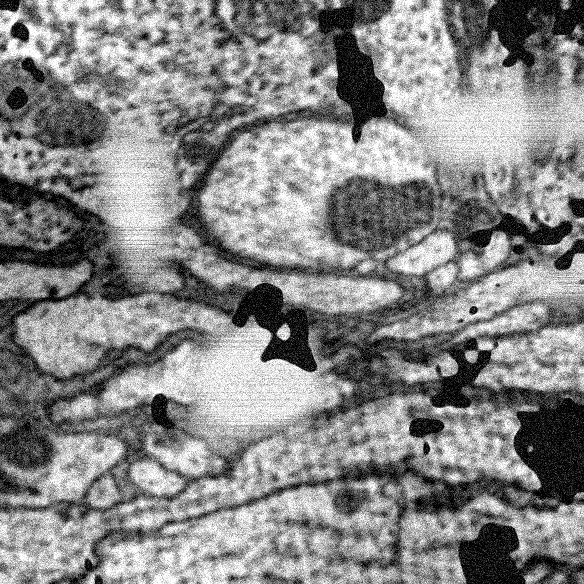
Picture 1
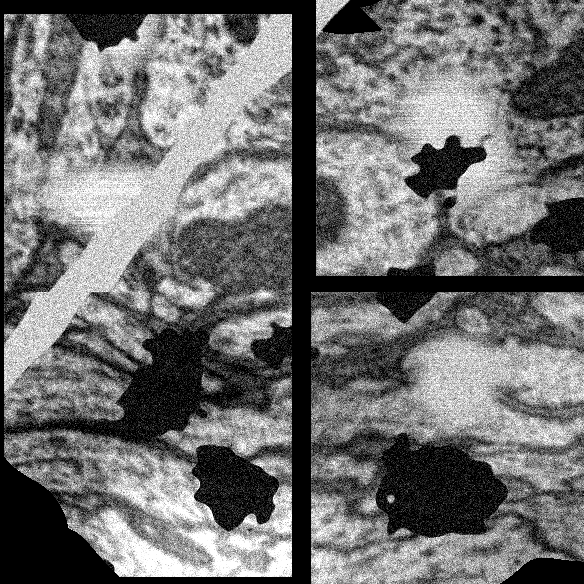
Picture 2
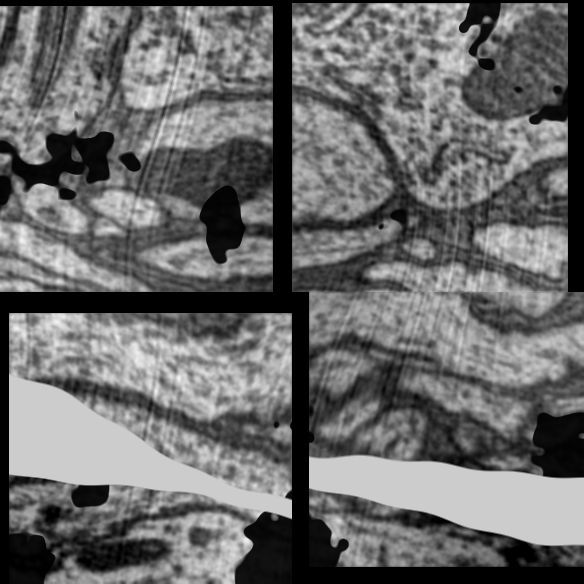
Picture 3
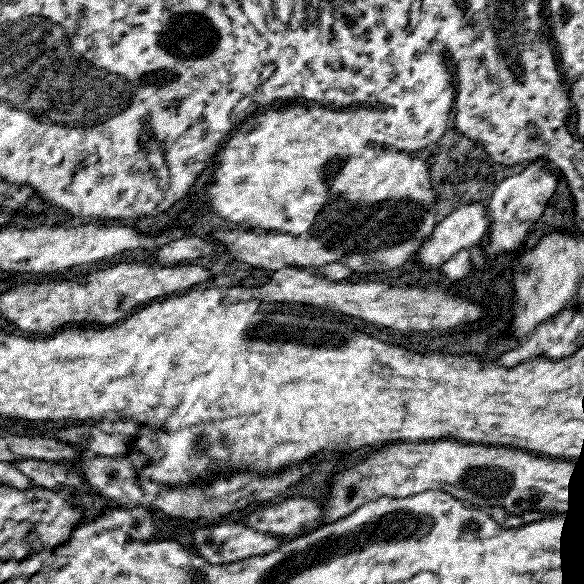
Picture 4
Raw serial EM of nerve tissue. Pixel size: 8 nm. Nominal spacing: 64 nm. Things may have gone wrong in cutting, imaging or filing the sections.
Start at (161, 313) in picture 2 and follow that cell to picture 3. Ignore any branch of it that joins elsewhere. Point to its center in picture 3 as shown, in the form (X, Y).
(103, 229)

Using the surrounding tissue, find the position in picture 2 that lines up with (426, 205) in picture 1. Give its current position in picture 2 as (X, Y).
(189, 248)

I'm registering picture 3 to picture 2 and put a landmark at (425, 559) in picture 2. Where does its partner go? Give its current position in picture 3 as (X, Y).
(383, 549)

